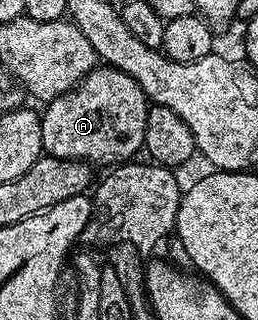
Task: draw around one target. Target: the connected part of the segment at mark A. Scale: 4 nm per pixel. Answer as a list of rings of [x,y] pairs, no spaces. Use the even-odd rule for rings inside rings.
[[[98,65],[85,79],[67,93],[48,100],[46,111],[41,115],[42,152],[54,155],[56,159],[77,159],[80,163],[121,163],[124,159],[132,160],[138,150],[145,146],[145,126],[151,103],[139,84],[119,68]]]

